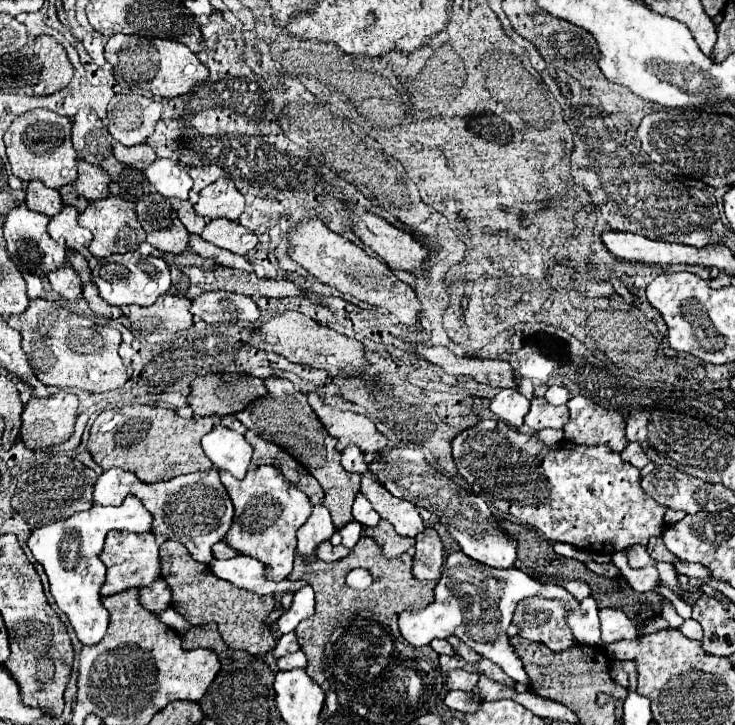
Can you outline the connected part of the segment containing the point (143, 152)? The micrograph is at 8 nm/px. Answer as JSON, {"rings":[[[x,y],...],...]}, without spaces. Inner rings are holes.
{"rings":[[[115,144],[113,146],[113,156],[127,164],[127,166],[133,166],[133,168],[139,168],[139,170],[145,170],[157,156],[155,152],[151,150],[149,144],[137,144],[137,146],[123,146],[123,144]]]}

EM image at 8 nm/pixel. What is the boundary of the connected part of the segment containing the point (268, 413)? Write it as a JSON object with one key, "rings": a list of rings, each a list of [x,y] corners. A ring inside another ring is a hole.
{"rings":[[[265,378],[265,386],[267,386],[269,394],[251,402],[247,408],[237,412],[235,418],[245,428],[255,430],[261,438],[277,442],[277,446],[287,450],[295,460],[299,460],[305,466],[305,470],[311,476],[317,478],[317,482],[321,484],[321,488],[325,492],[323,506],[331,512],[335,528],[341,530],[345,524],[353,522],[351,506],[355,502],[355,496],[359,494],[359,480],[361,480],[359,474],[351,474],[351,472],[343,470],[343,466],[339,462],[341,454],[335,450],[337,442],[335,442],[335,438],[331,438],[327,434],[327,430],[319,422],[317,414],[311,410],[305,394],[297,392],[295,386],[283,378]]]}

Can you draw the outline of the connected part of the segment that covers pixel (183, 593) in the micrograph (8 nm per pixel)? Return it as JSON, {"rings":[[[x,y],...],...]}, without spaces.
{"rings":[[[165,540],[161,544],[159,556],[161,556],[161,578],[171,588],[171,608],[177,610],[177,614],[181,614],[191,626],[215,622],[223,642],[229,648],[245,650],[255,656],[263,656],[269,650],[273,650],[275,638],[269,626],[265,624],[267,614],[275,608],[273,594],[261,596],[215,578],[209,566],[195,562],[187,554],[187,548],[179,542]]]}

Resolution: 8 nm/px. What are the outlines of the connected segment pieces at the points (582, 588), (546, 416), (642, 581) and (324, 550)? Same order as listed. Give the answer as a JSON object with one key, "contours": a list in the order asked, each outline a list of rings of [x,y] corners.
{"contours":[[[[555,578],[555,586],[565,588],[577,602],[585,600],[587,596],[591,596],[589,586],[585,582],[579,582],[579,580],[559,580],[559,578]]],[[[533,398],[525,426],[539,432],[543,428],[561,428],[567,424],[567,406],[553,406],[545,398]]],[[[625,550],[613,554],[613,560],[611,560],[611,562],[619,568],[621,576],[623,576],[629,584],[633,584],[633,588],[635,588],[637,592],[649,592],[649,590],[653,590],[653,592],[661,594],[661,580],[659,580],[659,572],[657,572],[655,566],[631,568],[631,566],[627,564],[627,554],[625,554]]],[[[329,540],[327,542],[321,542],[317,548],[315,548],[315,554],[319,560],[323,562],[335,562],[335,560],[341,560],[349,554],[351,550],[347,550],[345,546],[333,546]]]]}

